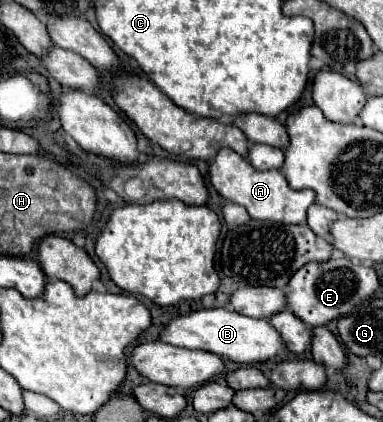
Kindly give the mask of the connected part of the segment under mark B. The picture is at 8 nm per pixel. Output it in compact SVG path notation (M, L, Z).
M202 309L202 311L194 311L190 315L178 317L166 325L166 329L162 333L162 341L170 343L170 345L178 345L178 347L212 351L220 357L232 359L242 365L276 359L288 351L282 335L278 335L278 331L274 331L274 327L270 327L268 319L244 317L242 313L238 313L234 309Z

